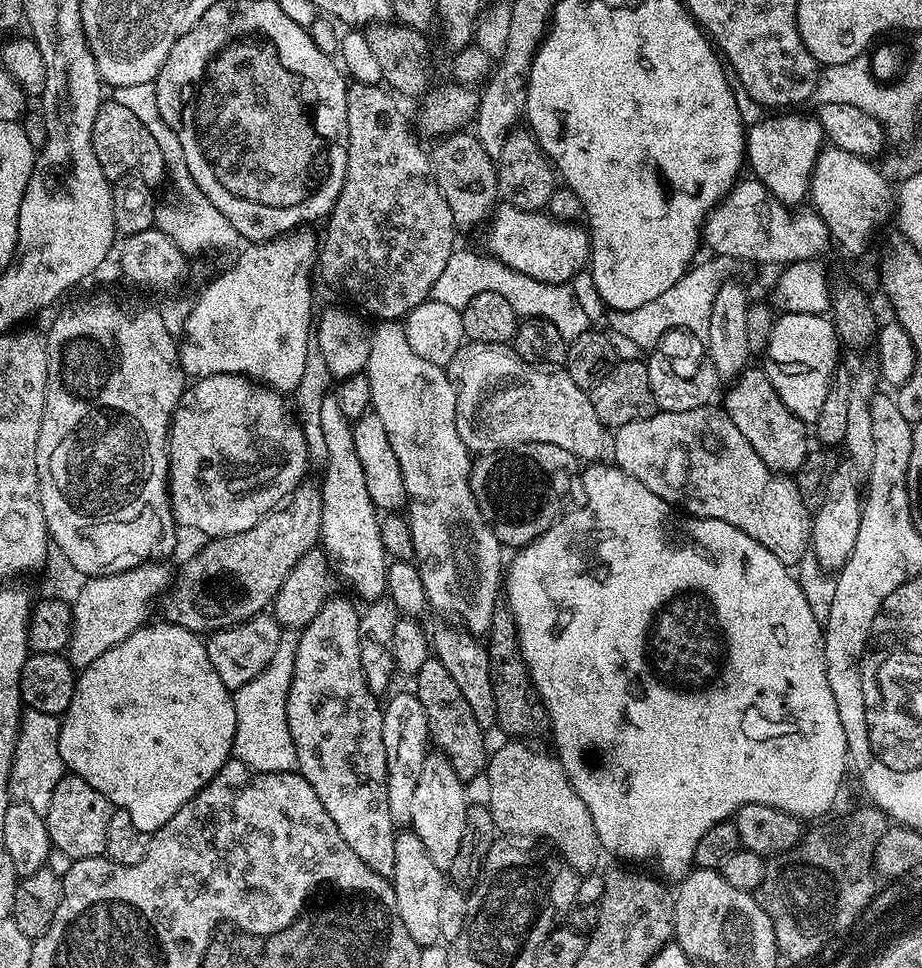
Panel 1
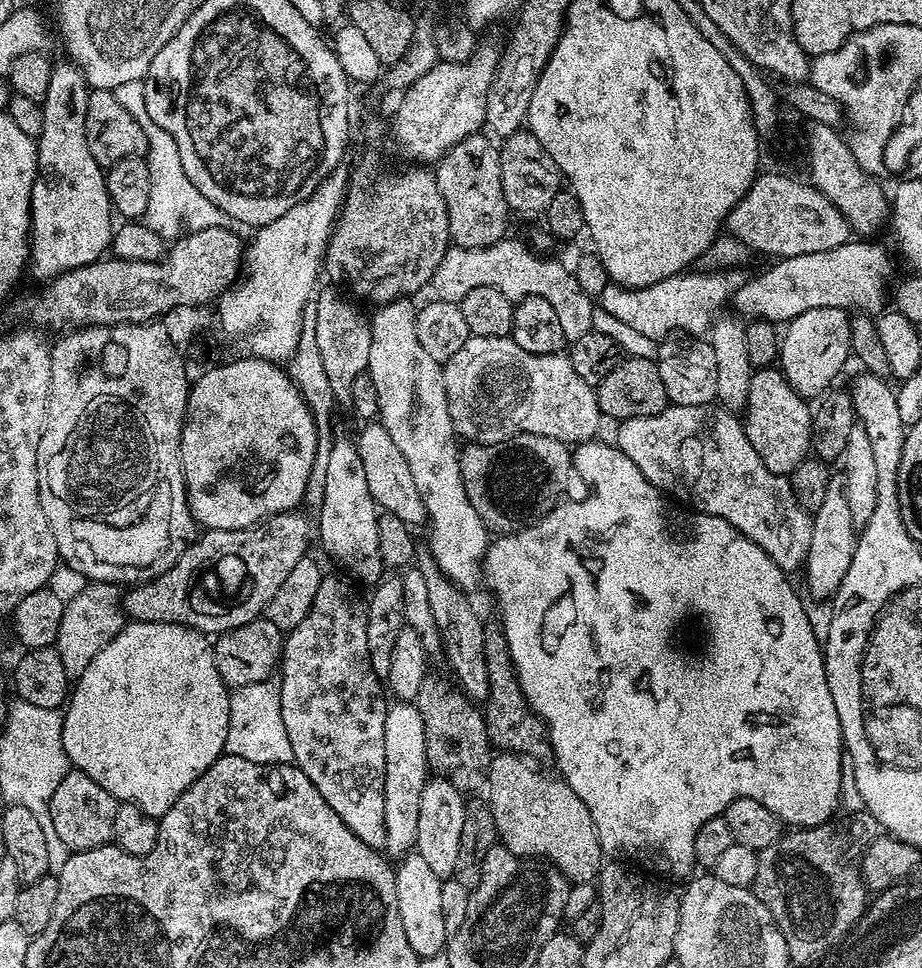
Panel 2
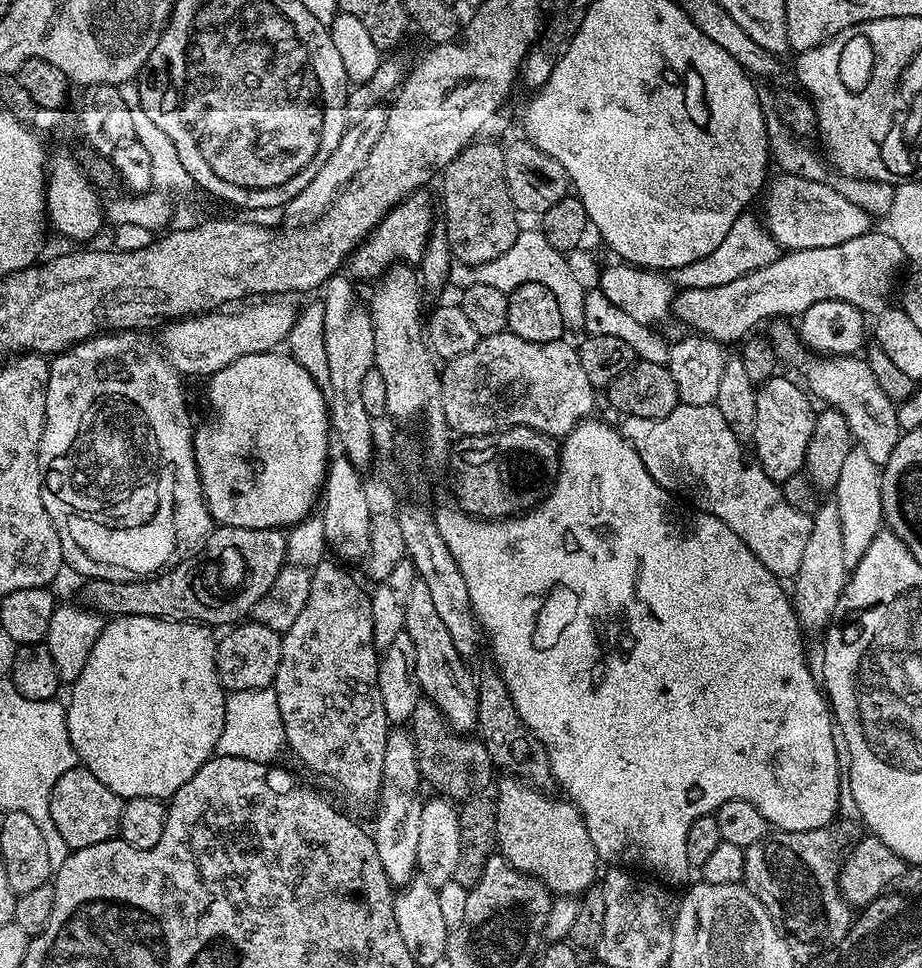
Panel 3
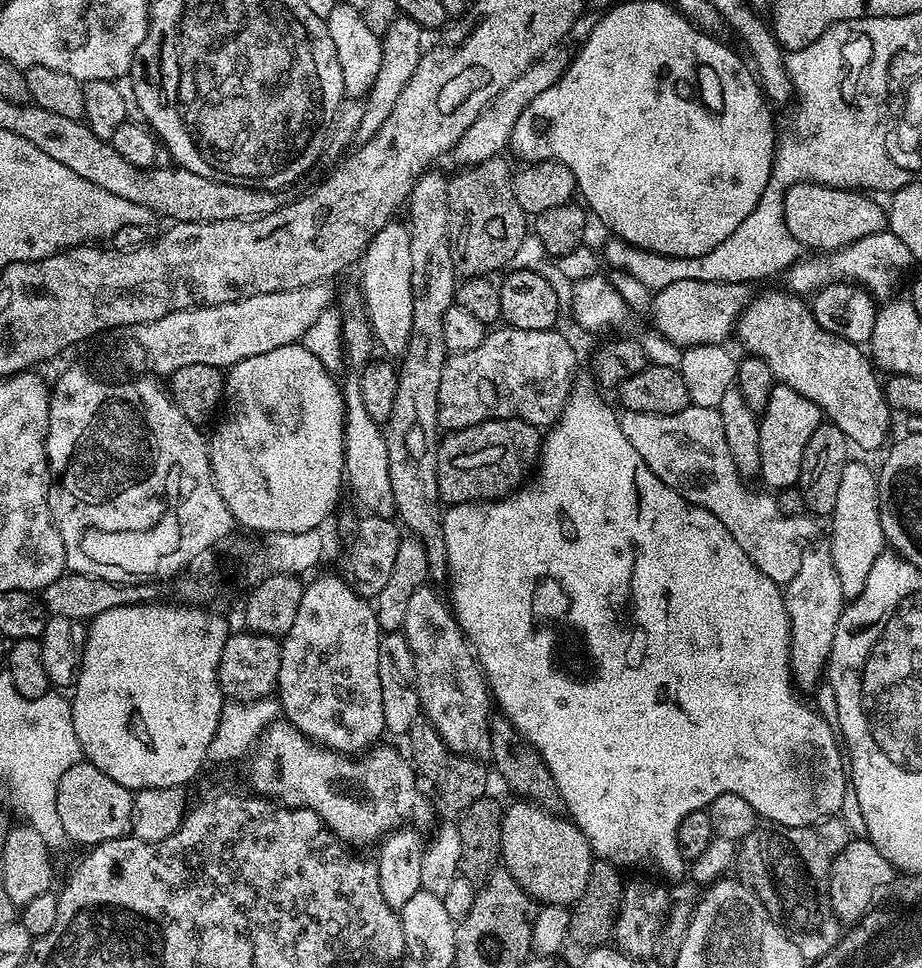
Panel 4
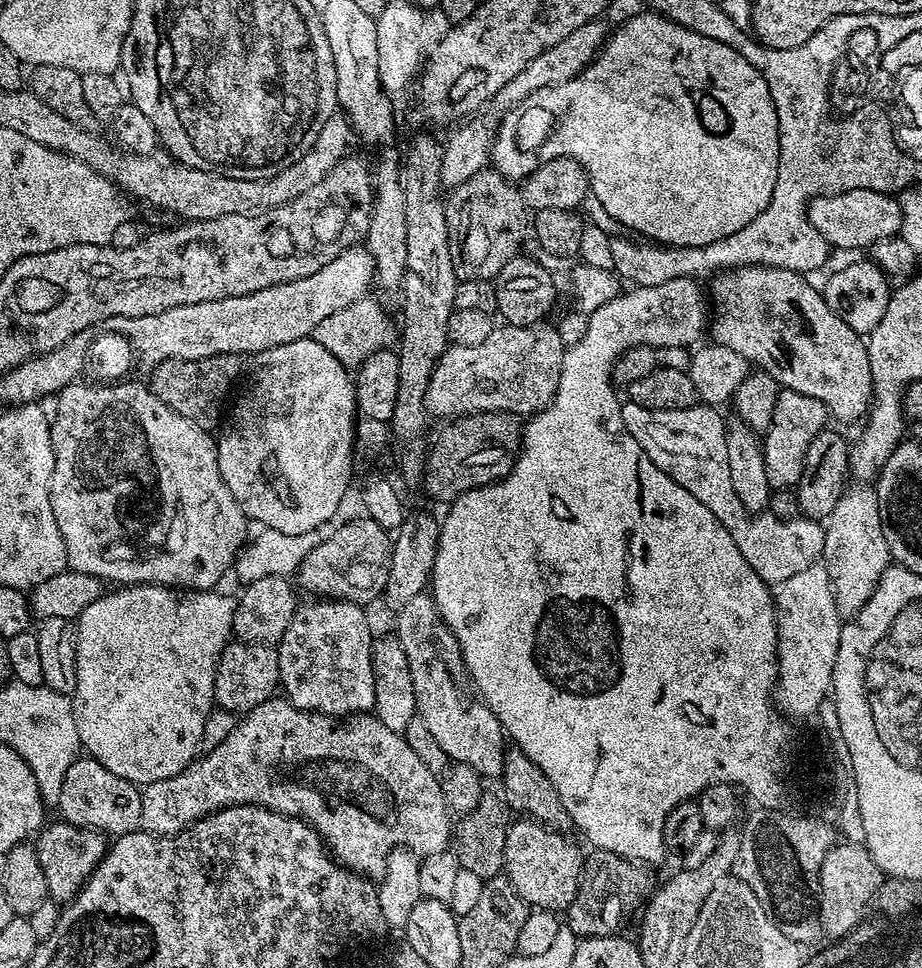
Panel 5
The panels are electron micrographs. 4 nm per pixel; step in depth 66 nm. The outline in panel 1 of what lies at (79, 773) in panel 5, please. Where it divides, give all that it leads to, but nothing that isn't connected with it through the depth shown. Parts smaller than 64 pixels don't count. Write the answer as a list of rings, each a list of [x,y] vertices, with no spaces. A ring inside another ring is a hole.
[[[66,774],[54,786],[54,794],[50,798],[48,811],[44,813],[46,830],[50,834],[53,849],[66,854],[74,860],[94,858],[106,853],[106,826],[110,826],[110,814],[114,811],[112,804],[90,782],[82,782],[82,778]]]

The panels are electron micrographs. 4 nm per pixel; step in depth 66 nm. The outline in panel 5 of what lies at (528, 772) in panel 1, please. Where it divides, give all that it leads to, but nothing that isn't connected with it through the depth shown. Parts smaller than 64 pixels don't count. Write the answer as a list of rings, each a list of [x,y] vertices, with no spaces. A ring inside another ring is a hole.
[[[520,818],[509,824],[506,834],[504,872],[512,889],[533,909],[560,914],[574,902],[580,885],[580,874],[584,871],[584,856],[579,846],[568,839],[572,838],[563,832],[552,832],[531,818]]]

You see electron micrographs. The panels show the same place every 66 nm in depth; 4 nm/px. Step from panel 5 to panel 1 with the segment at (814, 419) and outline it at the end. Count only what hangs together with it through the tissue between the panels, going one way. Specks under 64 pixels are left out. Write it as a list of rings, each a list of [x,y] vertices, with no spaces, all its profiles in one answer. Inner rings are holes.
[[[746,367],[738,377],[727,385],[727,388],[728,393],[724,396],[724,404],[722,403],[723,411],[728,413],[728,417],[734,422],[734,426],[738,426],[742,438],[746,438],[746,442],[750,442],[750,446],[754,446],[754,454],[758,454],[758,458],[762,458],[762,462],[766,462],[766,466],[774,473],[796,473],[802,466],[806,454],[810,451],[810,443],[808,444],[810,432],[809,429],[808,432],[804,429],[807,428],[805,421],[797,418],[782,402],[782,398],[778,398],[778,390],[774,390],[774,386],[763,367]]]

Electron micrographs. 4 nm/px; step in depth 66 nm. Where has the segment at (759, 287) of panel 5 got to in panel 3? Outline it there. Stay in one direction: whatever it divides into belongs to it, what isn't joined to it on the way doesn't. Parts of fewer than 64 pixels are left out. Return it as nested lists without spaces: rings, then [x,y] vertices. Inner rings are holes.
[[[773,323],[773,328],[766,332],[777,361],[781,365],[793,364],[794,367],[800,368],[799,379],[803,387],[817,401],[824,400],[820,402],[829,408],[838,409],[842,418],[846,418],[852,431],[853,441],[862,450],[866,450],[866,454],[870,454],[870,458],[874,458],[876,464],[883,466],[890,458],[890,454],[894,454],[894,446],[900,441],[902,429],[896,417],[897,405],[890,398],[886,398],[882,386],[878,386],[878,381],[874,379],[874,370],[870,370],[867,359],[853,354],[850,356],[821,355],[819,358],[812,358],[816,360],[804,360],[803,352],[806,352],[806,345],[800,339],[797,329],[793,325],[791,328],[788,324],[791,323]]]

